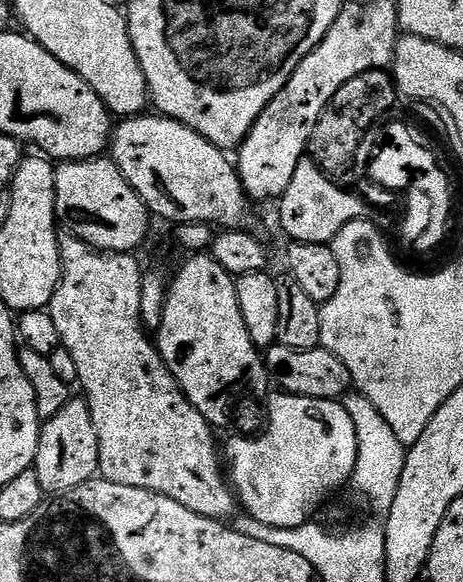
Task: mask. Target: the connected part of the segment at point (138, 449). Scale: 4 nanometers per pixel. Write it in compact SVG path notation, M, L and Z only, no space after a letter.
M65 232L58 235L58 247L62 261L62 279L58 281L58 287L54 289L54 295L48 309L52 320L56 320L56 332L60 332L61 349L72 352L72 360L76 364L76 372L78 373L77 385L82 386L83 391L81 390L81 393L84 395L86 403L90 405L92 424L96 424L96 440L100 448L98 468L101 477L106 478L109 482L124 484L128 488L144 488L148 492L163 494L172 500L176 500L176 504L184 504L184 508L188 508L205 518L233 519L236 514L236 495L228 485L228 478L224 473L224 458L220 453L220 442L218 446L217 440L214 439L215 431L210 423L204 420L204 416L200 416L200 412L196 412L196 408L186 399L184 392L178 387L178 381L164 364L162 354L152 341L151 335L142 326L140 284L142 283L143 263L138 263L134 259L133 253L108 254L104 250L97 250L88 244L84 244L84 240L80 240L75 234Z

